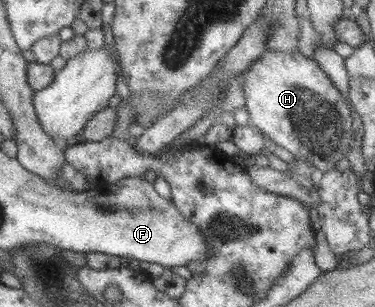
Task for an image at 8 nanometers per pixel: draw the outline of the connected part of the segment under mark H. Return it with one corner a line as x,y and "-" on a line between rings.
265,51
243,73
245,109
249,123
283,147
294,158
303,159
319,173
334,172
336,161
346,156
352,144
350,109
339,89
313,58
300,52

